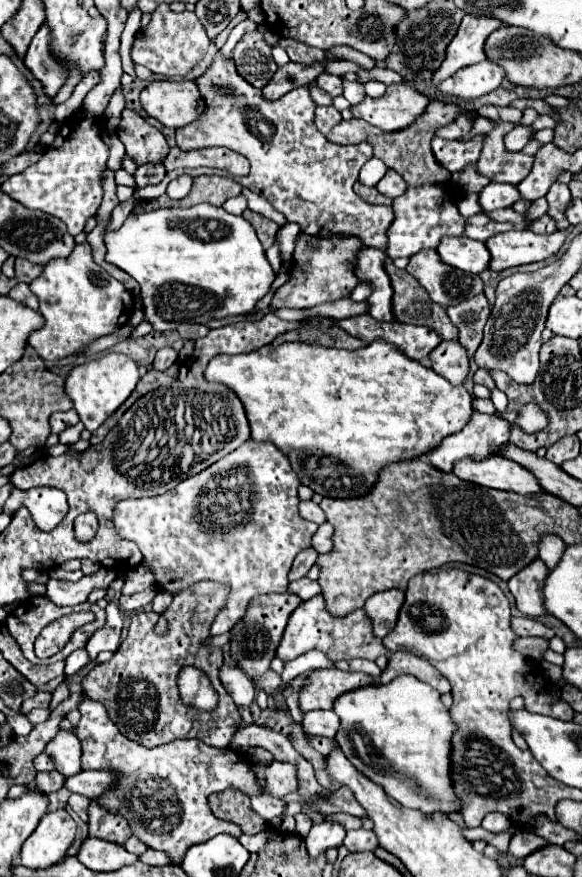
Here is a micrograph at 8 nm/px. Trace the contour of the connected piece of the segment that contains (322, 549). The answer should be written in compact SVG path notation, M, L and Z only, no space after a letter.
M324 523L318 527L318 531L312 537L312 547L318 553L326 553L332 549L332 527L330 527L330 523Z

